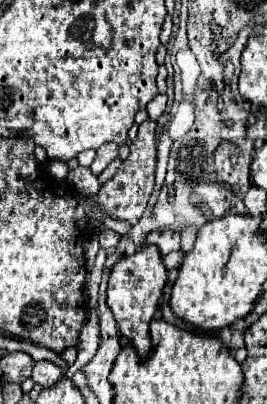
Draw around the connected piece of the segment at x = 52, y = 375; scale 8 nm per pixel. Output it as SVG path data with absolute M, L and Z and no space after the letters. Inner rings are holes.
M40 361L40 363L36 363L34 365L34 369L32 369L32 381L36 383L36 385L40 385L40 387L50 387L50 385L54 385L60 377L62 377L62 369L58 369L54 363L50 363L50 361Z

